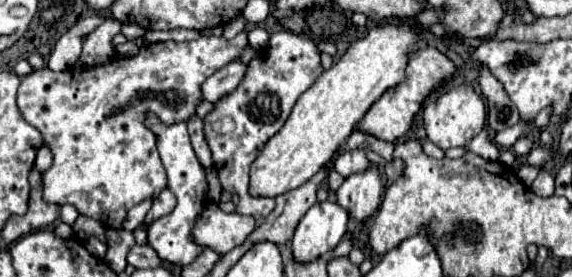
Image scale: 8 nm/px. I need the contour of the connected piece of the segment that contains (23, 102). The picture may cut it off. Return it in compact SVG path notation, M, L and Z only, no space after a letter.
M244 31L238 33L234 39L224 39L224 37L214 37L214 35L210 35L210 37L200 35L198 39L186 41L186 43L174 43L174 41L168 41L168 43L144 43L144 45L140 47L138 55L114 59L114 61L110 61L108 65L78 67L78 69L72 67L72 69L62 71L62 73L54 73L54 71L50 71L48 67L42 67L42 69L32 71L30 75L26 75L26 77L22 79L20 89L18 89L18 107L20 107L22 115L24 115L24 119L26 119L30 125L38 127L38 131L42 133L44 145L50 147L50 151L52 151L52 165L50 165L50 169L48 169L46 173L42 173L44 201L46 201L46 203L56 203L56 205L66 205L66 203L70 203L70 205L74 205L74 207L78 209L80 215L88 215L88 217L92 217L92 219L98 219L98 221L104 223L108 229L122 229L122 223L126 221L126 215L128 215L128 211L130 211L134 205L138 205L140 201L144 201L144 199L148 199L148 197L160 195L160 191L164 191L164 187L166 187L166 171L164 171L162 161L160 161L160 157L158 157L158 151L156 151L156 137L154 137L154 133L152 133L150 129L146 129L146 125L144 125L144 113L146 113L146 111L152 111L152 113L156 113L156 115L158 115L164 123L168 123L168 125L170 125L170 123L178 123L178 121L188 121L188 119L196 113L196 105L198 105L198 101L202 99L202 95L200 95L200 85L204 83L204 79L208 79L208 77L210 77L212 73L216 73L220 67L224 67L224 65L228 65L230 61L234 61L234 59L238 57L238 53L246 47L246 43L248 43L248 39L246 39Z

